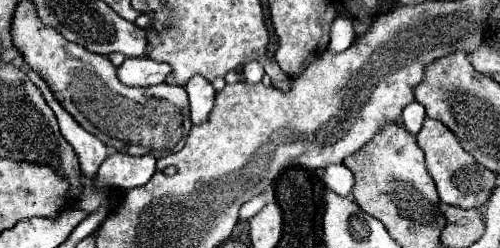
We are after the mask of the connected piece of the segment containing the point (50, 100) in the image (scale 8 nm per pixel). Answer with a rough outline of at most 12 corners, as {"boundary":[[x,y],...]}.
{"boundary":[[22,63],[22,71],[42,91],[56,113],[66,141],[74,147],[80,169],[94,177],[108,147],[82,129],[54,99],[44,79]]}

